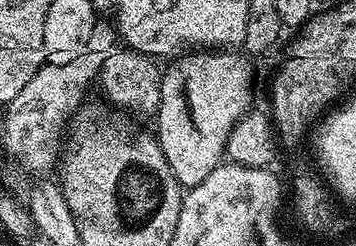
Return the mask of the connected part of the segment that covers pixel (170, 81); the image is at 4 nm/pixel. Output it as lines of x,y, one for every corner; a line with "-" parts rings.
196,52
197,54
193,56
187,56
188,54
182,55
178,62
171,62
168,64
171,64
168,66
168,68
165,68
165,71
163,72
163,85
161,86
161,102
159,103
159,111
157,113
157,121
159,120
159,132
157,131
157,139
159,141
159,145
161,146
161,150
165,154
165,162
169,162
169,170
173,170
173,174
177,174
177,182
181,185
183,185
184,189
192,188
193,186
197,186
197,182
201,182
205,178
209,178
209,174
213,174
213,170
217,167
219,167
220,164
224,163
225,160
225,153
227,151
227,139
229,138
229,134
233,130
233,126
236,122
239,121
239,119
246,114
246,112
249,111
249,109
252,107
251,104
251,64
252,61
248,59
246,55
243,56
231,56
235,54
230,54
227,52

